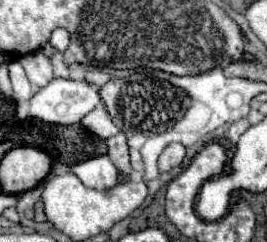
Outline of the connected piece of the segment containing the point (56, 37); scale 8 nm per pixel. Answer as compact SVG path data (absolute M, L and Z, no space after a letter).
M56 28L50 36L50 46L58 52L64 52L68 48L68 42L70 42L70 34L64 28Z

